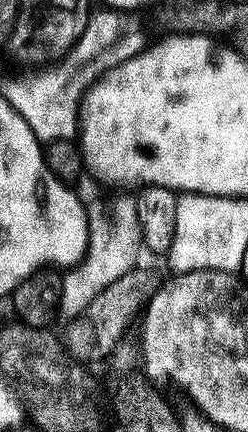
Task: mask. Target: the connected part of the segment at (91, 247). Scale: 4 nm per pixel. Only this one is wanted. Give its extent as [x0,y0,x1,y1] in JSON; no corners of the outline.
[60,198,144,319]

